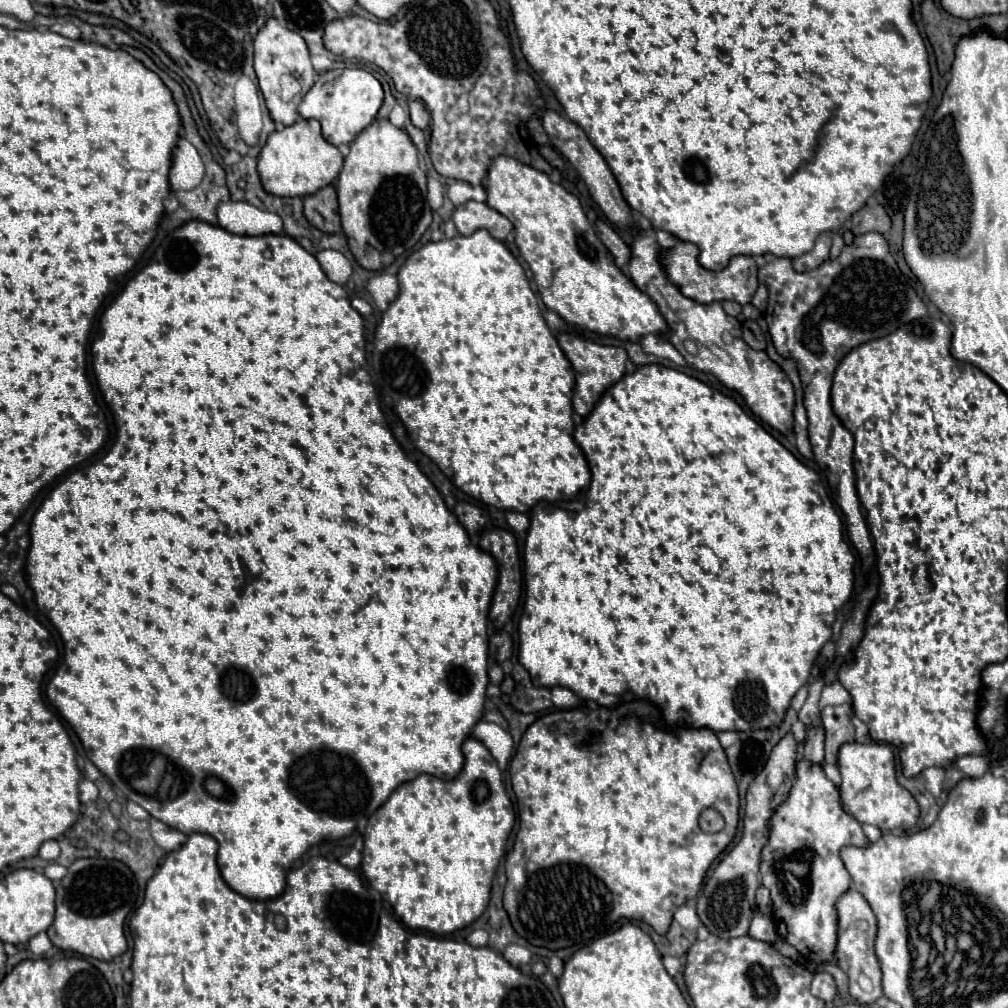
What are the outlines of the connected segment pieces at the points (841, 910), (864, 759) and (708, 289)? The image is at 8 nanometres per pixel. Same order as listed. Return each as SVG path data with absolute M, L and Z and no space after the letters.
M850 888L846 890L838 902L838 942L834 950L836 964L850 976L850 996L860 1004L872 1004L882 996L882 970L880 962L874 954L874 938L876 938L876 918L870 904L864 896Z
M846 742L838 752L838 770L842 784L838 788L842 808L858 822L878 826L880 830L910 828L918 820L918 804L912 794L896 782L894 754L888 744Z
M678 242L674 248L664 252L664 266L668 268L668 278L684 292L684 296L694 298L702 304L722 300L738 300L740 304L748 304L752 300L754 292L758 290L758 266L752 256L734 256L724 270L712 272L698 264L698 254L698 248L688 242Z

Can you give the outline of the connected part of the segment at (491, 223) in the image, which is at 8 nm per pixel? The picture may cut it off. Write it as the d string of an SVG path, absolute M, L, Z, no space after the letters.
M474 200L460 204L454 210L452 220L462 236L470 236L478 228L486 228L496 240L504 240L514 228L512 222L508 218L504 218L500 212L492 210L484 202L474 202Z

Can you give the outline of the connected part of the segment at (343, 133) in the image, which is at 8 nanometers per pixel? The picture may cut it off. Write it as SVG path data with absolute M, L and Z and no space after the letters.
M340 68L322 72L310 92L302 98L298 112L302 118L316 118L322 124L326 142L340 146L350 144L368 124L374 122L384 100L382 84L362 68Z

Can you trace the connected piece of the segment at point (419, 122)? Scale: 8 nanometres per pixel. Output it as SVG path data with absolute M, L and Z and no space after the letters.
M410 100L408 102L410 106L410 116L412 116L412 124L420 130L424 130L428 124L430 124L430 114L428 110L424 108L424 104L420 100Z

